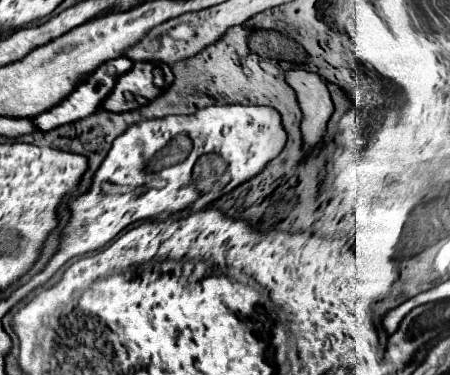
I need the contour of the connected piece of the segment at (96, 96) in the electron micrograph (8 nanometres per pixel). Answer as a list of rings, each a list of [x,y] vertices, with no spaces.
[[[120,56],[120,58],[116,58],[116,60],[110,60],[110,62],[102,64],[102,66],[98,66],[98,68],[92,72],[92,76],[90,76],[84,84],[76,86],[60,104],[56,104],[54,108],[50,108],[50,110],[46,110],[46,112],[34,116],[34,120],[32,120],[34,126],[36,126],[40,132],[48,132],[48,130],[54,130],[54,128],[58,128],[58,126],[64,126],[64,124],[70,124],[70,122],[78,122],[78,120],[90,116],[90,114],[94,114],[94,112],[98,110],[98,106],[102,104],[102,100],[106,100],[106,96],[108,96],[110,90],[114,88],[118,76],[126,74],[130,68],[132,68],[132,60],[128,60],[128,58],[124,58],[124,56]]]

